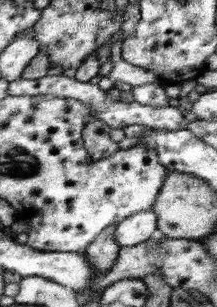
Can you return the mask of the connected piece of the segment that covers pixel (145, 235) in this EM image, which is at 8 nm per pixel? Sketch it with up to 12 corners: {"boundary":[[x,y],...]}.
{"boundary":[[134,213],[114,227],[120,247],[157,234],[157,214]]}

